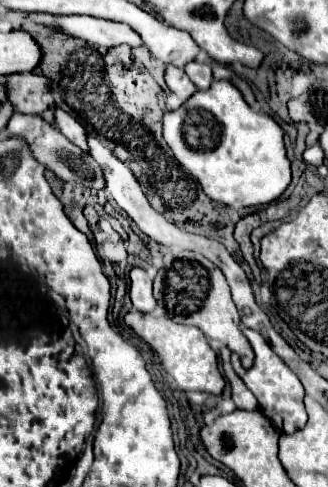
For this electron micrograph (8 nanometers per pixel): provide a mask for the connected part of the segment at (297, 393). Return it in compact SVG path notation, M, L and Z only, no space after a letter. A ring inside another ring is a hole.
M247 327L241 329L243 335L249 339L253 351L255 351L255 363L253 367L245 369L237 357L237 353L231 355L231 363L233 363L233 369L235 373L243 379L243 383L251 389L251 393L257 397L259 401L259 409L261 413L265 413L265 417L275 425L275 429L279 433L295 433L299 431L305 423L307 423L307 413L305 413L305 407L303 407L303 385L301 381L297 379L297 375L273 353L273 349L269 347L269 343L257 333L257 331L251 331Z

